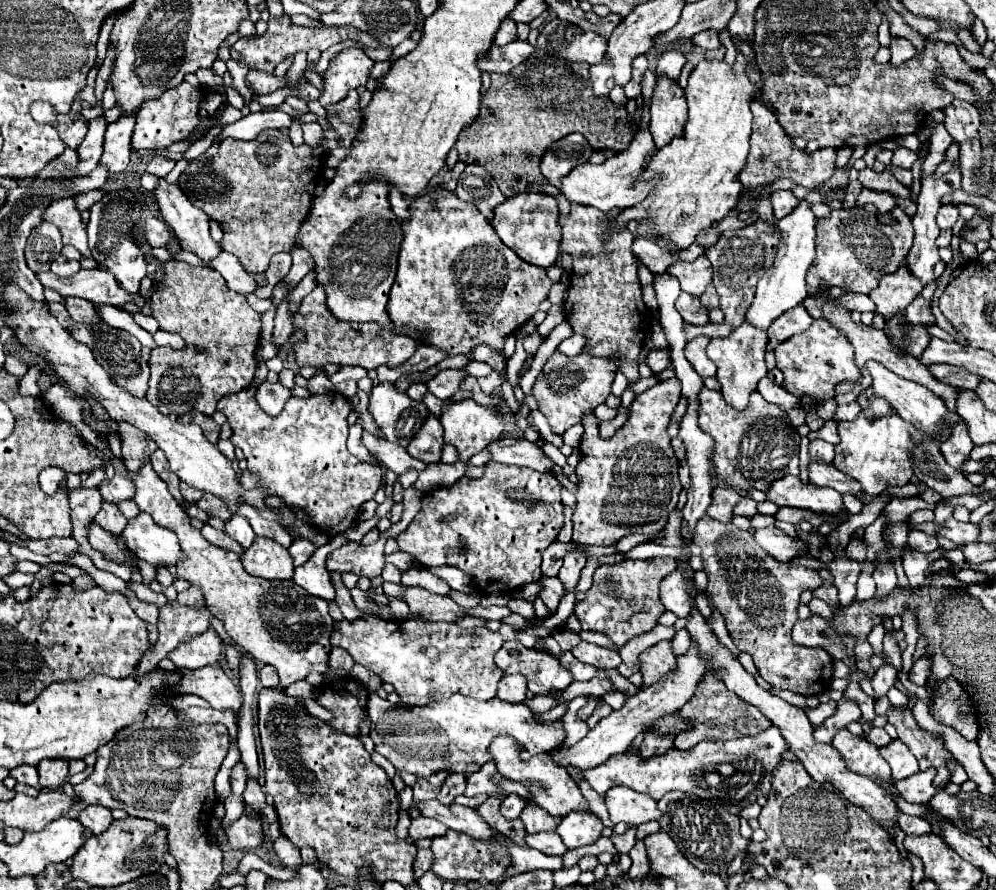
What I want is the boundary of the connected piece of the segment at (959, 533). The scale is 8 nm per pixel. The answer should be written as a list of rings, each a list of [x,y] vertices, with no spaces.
[[[949,518],[943,526],[937,528],[935,536],[949,538],[955,544],[967,544],[967,542],[975,542],[977,540],[979,526],[971,524],[971,522],[957,522],[955,518]]]

